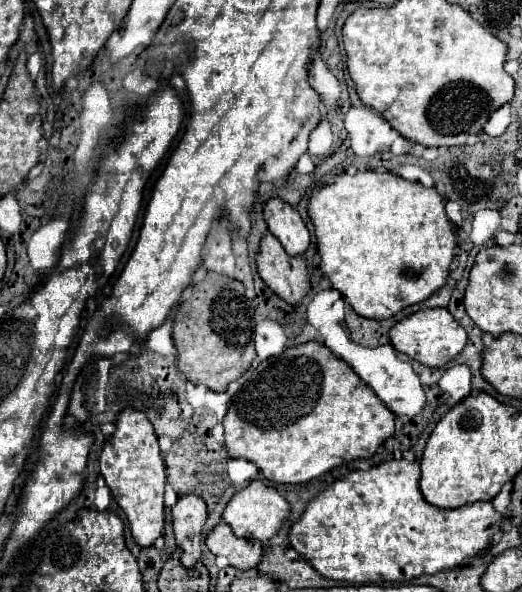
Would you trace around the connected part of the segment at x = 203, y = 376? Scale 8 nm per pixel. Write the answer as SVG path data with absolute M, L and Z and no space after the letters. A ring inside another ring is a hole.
M209 272L205 280L197 282L193 286L191 298L187 298L173 318L173 340L179 350L179 370L187 376L191 384L203 384L211 388L213 392L225 392L227 386L241 378L243 372L251 366L255 360L255 344L253 344L253 322L251 322L251 310L247 306L245 288L241 282L227 278L225 274Z

